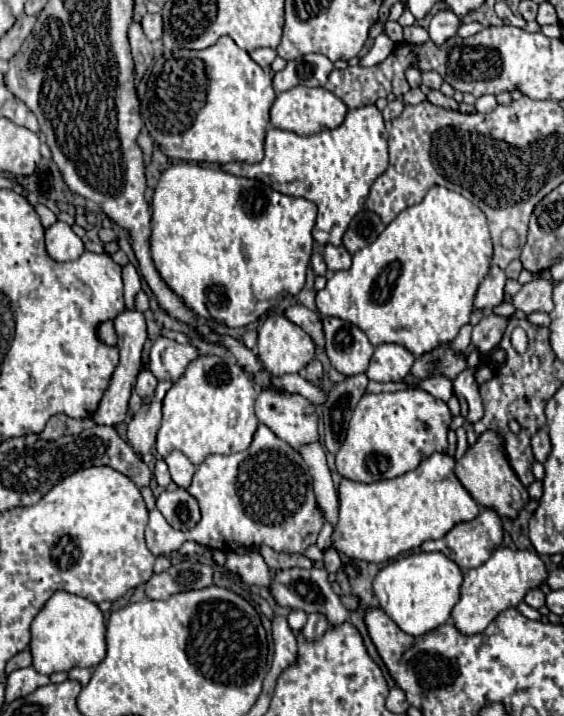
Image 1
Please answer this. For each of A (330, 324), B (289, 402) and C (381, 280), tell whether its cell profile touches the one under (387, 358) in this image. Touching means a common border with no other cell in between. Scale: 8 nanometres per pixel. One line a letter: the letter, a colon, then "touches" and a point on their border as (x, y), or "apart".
A: touches (370, 359)
B: apart
C: touches (399, 344)

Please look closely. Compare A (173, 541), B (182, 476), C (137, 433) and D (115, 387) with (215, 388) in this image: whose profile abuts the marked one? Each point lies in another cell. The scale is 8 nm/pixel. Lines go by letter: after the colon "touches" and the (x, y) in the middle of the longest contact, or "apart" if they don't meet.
A: touches (231, 453)
B: touches (182, 453)
C: touches (160, 424)
D: apart

